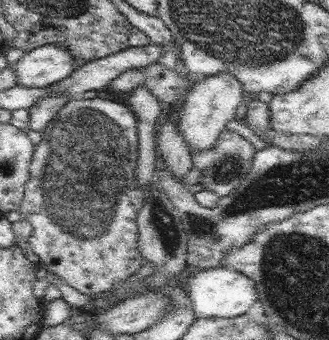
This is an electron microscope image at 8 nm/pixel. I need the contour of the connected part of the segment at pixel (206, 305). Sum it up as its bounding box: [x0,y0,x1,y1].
[174,266,258,319]

